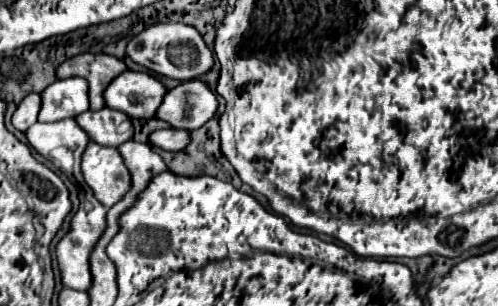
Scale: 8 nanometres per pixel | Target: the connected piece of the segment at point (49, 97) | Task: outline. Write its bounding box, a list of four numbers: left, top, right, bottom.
[39,78,89,122]

